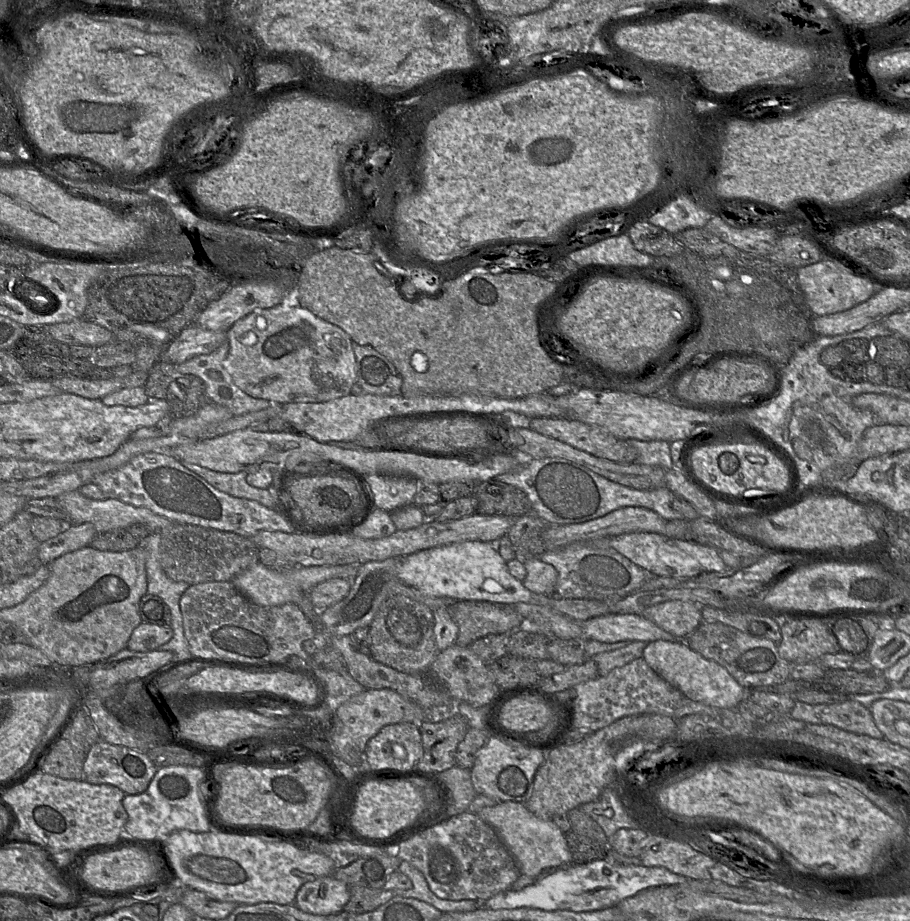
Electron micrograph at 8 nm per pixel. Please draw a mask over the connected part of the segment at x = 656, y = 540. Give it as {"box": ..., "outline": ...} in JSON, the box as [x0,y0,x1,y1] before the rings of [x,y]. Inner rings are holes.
{"box":[610,532,724,577],"outline":[[[633,532],[612,537],[610,546],[649,573],[664,577],[696,577],[704,572],[724,571],[720,551],[711,545],[701,545],[681,539],[669,538],[652,532]]]}

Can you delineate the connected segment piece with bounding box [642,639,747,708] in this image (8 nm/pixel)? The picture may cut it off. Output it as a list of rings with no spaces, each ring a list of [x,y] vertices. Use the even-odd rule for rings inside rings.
[[[683,640],[648,643],[642,658],[650,668],[689,699],[715,708],[736,708],[747,690],[720,664],[692,650]]]

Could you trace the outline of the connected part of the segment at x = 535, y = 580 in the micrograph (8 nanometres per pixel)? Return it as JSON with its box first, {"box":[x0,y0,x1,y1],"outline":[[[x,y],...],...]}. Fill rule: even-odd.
{"box":[524,558,558,596],"outline":[[[532,558],[525,562],[527,576],[524,586],[533,593],[553,596],[556,593],[558,571],[551,564],[540,558]]]}

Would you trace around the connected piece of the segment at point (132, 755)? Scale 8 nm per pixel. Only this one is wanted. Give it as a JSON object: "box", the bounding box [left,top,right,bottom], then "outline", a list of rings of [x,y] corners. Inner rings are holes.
{"box":[82,740,157,795],"outline":[[[99,740],[86,754],[82,780],[91,784],[109,784],[117,787],[126,795],[136,795],[143,793],[148,788],[156,772],[157,768],[150,761],[146,752]]]}

